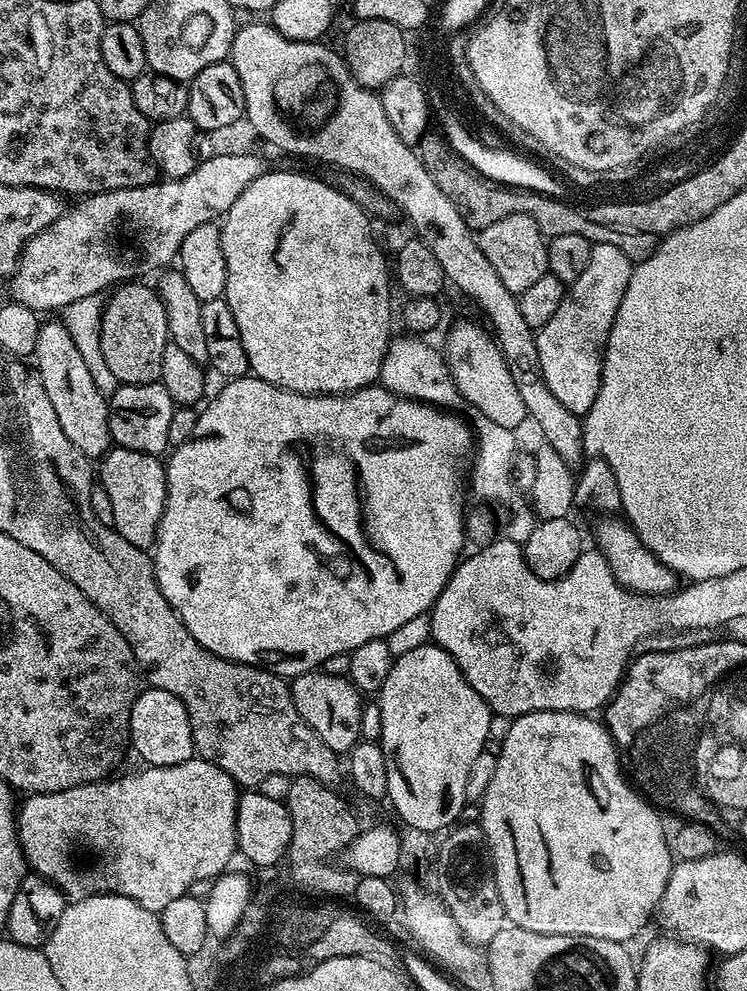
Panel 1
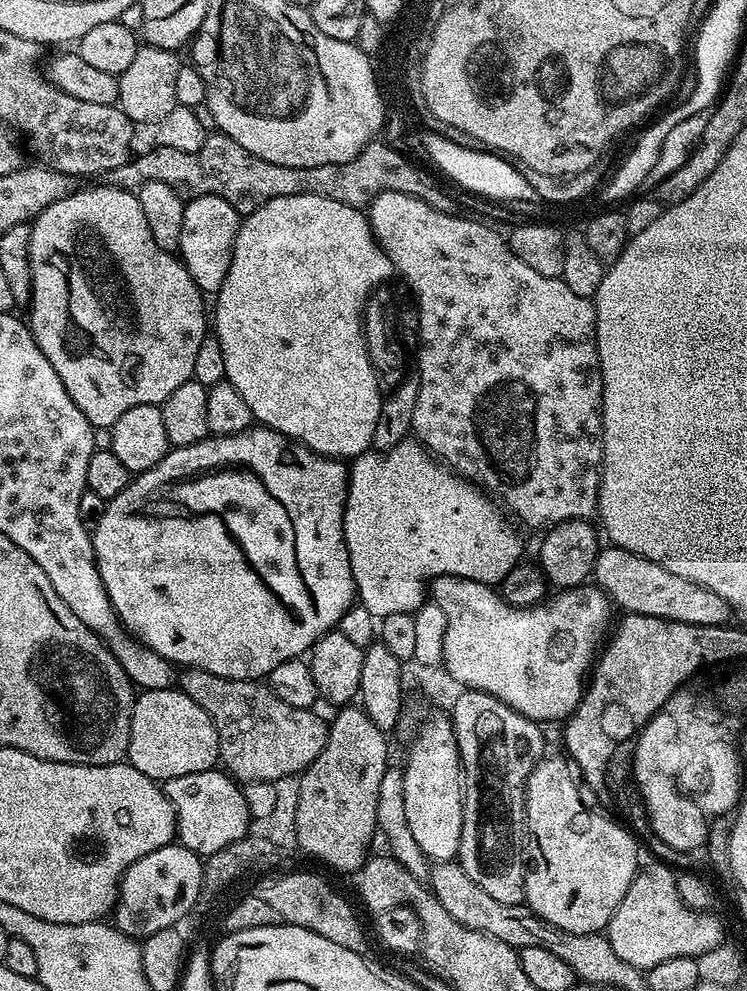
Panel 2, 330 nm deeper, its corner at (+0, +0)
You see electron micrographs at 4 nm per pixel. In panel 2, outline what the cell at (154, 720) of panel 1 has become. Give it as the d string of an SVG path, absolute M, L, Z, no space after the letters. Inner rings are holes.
M179 687L162 690L141 691L132 704L130 734L128 735L127 763L133 764L146 778L163 782L170 778L182 778L182 774L211 772L217 767L220 758L218 730L194 702Z

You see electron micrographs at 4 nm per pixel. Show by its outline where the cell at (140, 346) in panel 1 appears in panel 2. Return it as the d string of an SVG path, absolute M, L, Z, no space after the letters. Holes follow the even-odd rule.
M92 182L89 188L73 190L68 195L63 196L58 202L54 202L50 206L46 206L46 210L42 210L42 214L38 214L35 220L31 221L32 233L30 234L30 274L32 275L32 299L26 305L26 323L28 329L32 332L34 342L38 346L38 350L42 350L42 354L46 354L46 362L50 362L50 366L54 366L54 371L60 377L62 386L65 387L66 393L73 399L74 405L78 406L81 411L83 419L87 421L93 429L95 428L109 428L118 422L118 418L126 413L126 410L131 410L134 406L150 406L151 404L163 405L166 398L170 398L170 394L174 394L174 390L178 390L178 386L182 386L188 380L192 379L194 374L194 357L198 354L198 346L204 341L204 337L209 335L210 332L210 316L204 313L204 300L200 287L194 282L194 278L190 278L190 274L186 270L184 261L180 259L179 255L167 252L162 246L158 246L158 242L154 238L154 234L150 234L150 225L146 222L146 214L142 214L142 206L138 202L136 192L127 188L116 188L107 182Z

